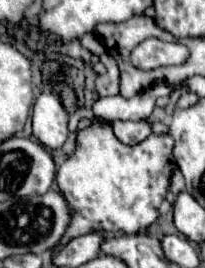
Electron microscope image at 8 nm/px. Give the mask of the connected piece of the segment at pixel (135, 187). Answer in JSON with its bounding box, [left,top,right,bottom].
[57,122,177,250]

